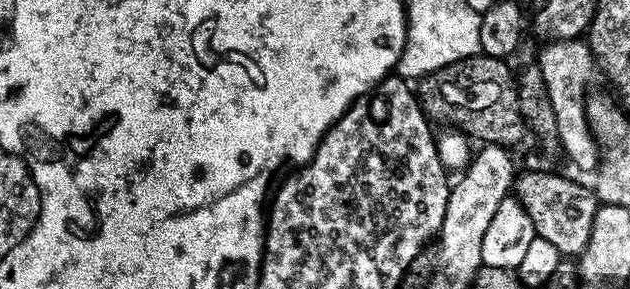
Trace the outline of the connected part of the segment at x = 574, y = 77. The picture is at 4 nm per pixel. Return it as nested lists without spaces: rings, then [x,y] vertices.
[[[560,39],[552,41],[541,54],[540,64],[537,64],[539,75],[546,82],[546,92],[553,104],[553,112],[562,139],[562,151],[579,169],[587,170],[591,166],[593,156],[592,135],[586,118],[585,84],[591,78],[591,72],[596,69],[594,51],[580,39]]]

